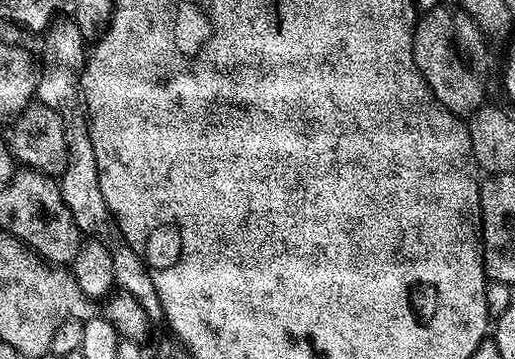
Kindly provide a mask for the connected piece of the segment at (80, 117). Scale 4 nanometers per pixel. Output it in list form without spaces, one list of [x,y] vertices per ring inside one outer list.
[[[62,20],[56,21],[54,24],[47,27],[42,38],[43,62],[41,58],[41,65],[38,67],[35,80],[35,98],[37,99],[38,105],[44,106],[45,108],[53,108],[53,112],[57,112],[57,116],[61,116],[63,127],[65,128],[67,167],[65,168],[65,172],[58,179],[59,191],[65,200],[65,208],[71,213],[71,218],[75,221],[75,228],[80,235],[86,236],[91,240],[98,240],[110,250],[111,259],[113,260],[113,272],[115,273],[115,286],[118,287],[120,291],[123,291],[129,296],[133,296],[137,300],[137,304],[141,308],[145,308],[148,318],[152,320],[162,319],[163,309],[159,304],[159,297],[153,288],[151,278],[147,275],[147,268],[137,256],[137,252],[133,252],[129,248],[129,244],[124,242],[123,236],[119,233],[119,228],[115,225],[115,220],[112,218],[109,208],[105,204],[105,196],[101,196],[97,162],[93,156],[91,127],[87,125],[85,103],[79,85],[79,75],[83,72],[83,64],[85,61],[85,40],[81,36],[79,29],[75,27],[74,21],[71,20],[67,20],[67,22],[62,22]]]

